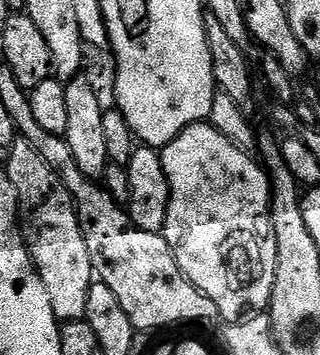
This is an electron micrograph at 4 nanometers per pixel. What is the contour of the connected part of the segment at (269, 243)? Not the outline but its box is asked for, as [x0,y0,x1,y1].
[160,123,277,323]

